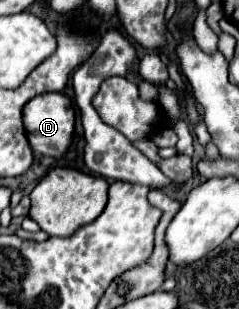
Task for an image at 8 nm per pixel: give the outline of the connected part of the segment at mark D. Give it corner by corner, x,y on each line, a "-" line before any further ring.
61,92
35,96
35,100
29,100
27,106
23,108
23,122
25,122
25,130
27,130
27,138
31,142
31,148
37,154
61,160
69,152
73,138
75,138
75,110
71,106
69,96
65,96

